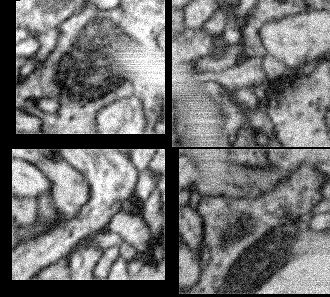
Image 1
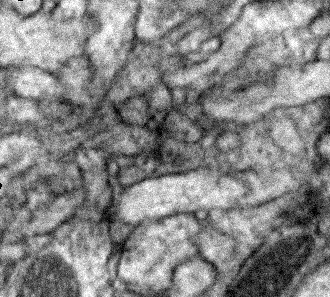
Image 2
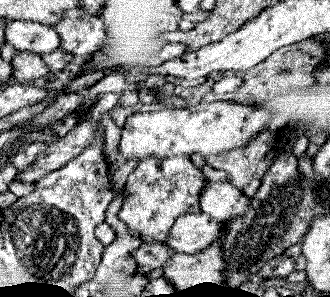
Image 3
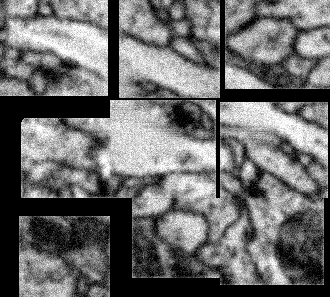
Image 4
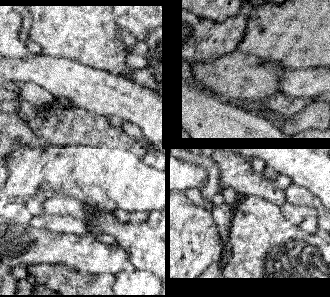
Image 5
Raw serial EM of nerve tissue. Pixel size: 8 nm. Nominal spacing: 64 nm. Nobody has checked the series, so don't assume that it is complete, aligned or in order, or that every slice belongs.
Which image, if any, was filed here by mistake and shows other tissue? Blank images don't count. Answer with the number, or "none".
none

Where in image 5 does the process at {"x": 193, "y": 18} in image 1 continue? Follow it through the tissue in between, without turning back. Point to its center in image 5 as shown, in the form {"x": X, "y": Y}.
{"x": 299, "y": 197}

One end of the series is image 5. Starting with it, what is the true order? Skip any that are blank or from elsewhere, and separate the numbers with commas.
5, 4, 3, 2, 1

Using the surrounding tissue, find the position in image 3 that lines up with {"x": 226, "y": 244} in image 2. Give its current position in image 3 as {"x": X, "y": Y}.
{"x": 221, "y": 193}

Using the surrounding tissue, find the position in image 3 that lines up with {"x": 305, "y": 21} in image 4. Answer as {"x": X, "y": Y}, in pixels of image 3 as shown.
{"x": 58, "y": 17}

